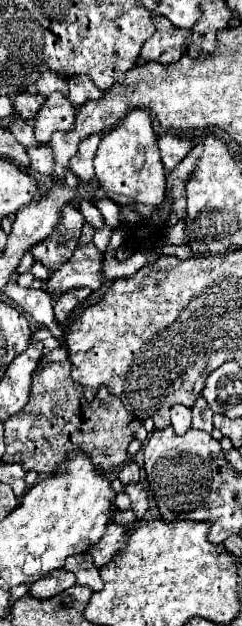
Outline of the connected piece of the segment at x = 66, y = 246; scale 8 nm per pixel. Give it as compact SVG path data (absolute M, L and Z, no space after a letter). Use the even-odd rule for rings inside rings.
M66 205L64 213L60 213L60 229L56 229L48 241L40 241L40 245L32 249L34 259L38 259L48 271L56 271L72 257L74 249L78 247L82 225L82 213L74 205Z

